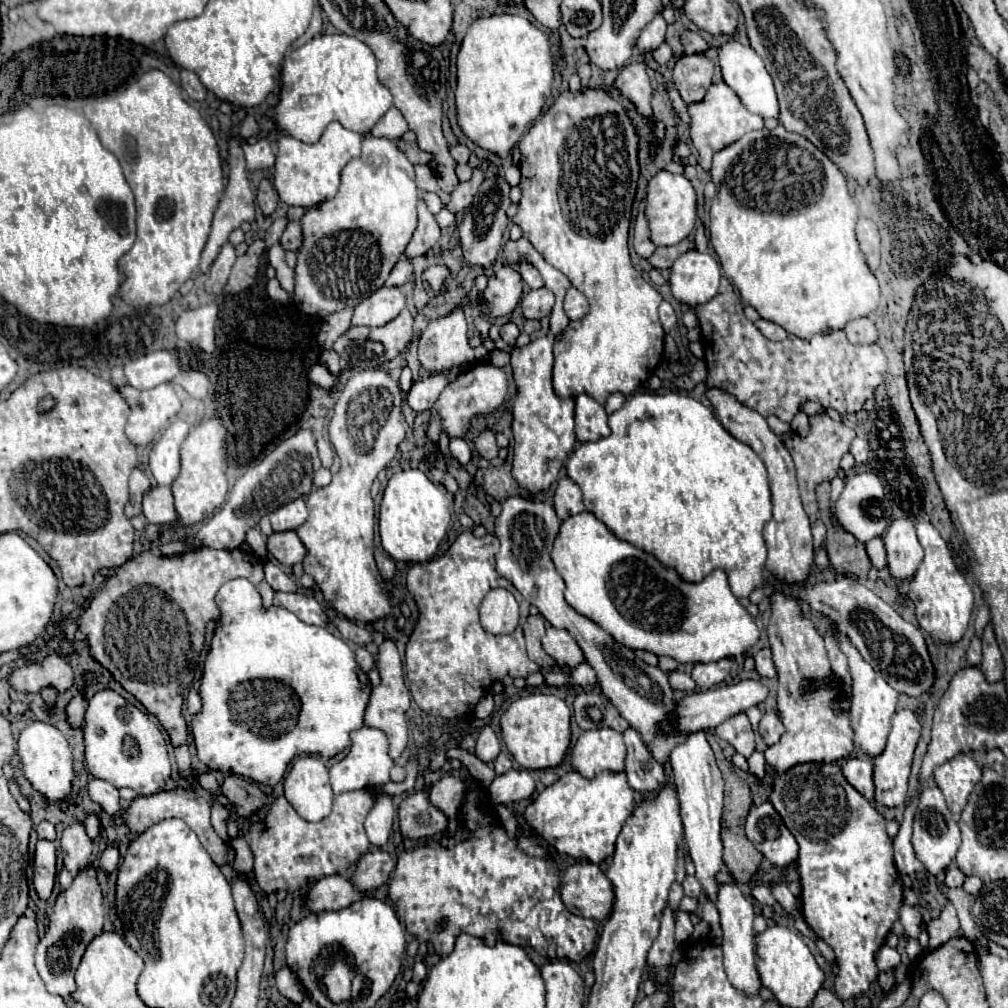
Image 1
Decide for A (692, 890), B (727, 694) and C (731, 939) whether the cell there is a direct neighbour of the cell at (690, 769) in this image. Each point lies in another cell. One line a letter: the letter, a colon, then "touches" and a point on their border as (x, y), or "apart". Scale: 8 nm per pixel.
A: touches (700, 884)
B: touches (698, 731)
C: touches (716, 893)

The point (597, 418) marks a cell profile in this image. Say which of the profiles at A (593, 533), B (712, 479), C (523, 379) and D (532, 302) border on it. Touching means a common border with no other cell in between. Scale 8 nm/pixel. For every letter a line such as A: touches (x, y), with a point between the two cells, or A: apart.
A: apart
B: touches (601, 437)
C: touches (573, 420)
D: apart

